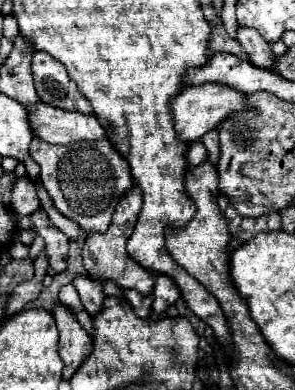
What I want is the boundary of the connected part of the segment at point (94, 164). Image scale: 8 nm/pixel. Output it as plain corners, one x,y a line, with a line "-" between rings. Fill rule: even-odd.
33,138
29,152
41,166
41,182
47,188
53,206
63,216
77,222
85,232
107,230
119,198
129,190
127,186
133,186
127,160
115,150
115,146
109,140
55,146
41,138

